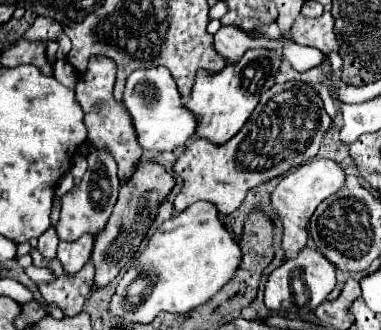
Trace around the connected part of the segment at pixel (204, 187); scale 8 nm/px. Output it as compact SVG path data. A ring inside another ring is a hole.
M287 81L273 85L261 95L249 123L229 143L215 145L207 139L187 143L183 155L173 165L173 171L185 181L181 193L175 197L175 211L185 211L195 201L211 201L219 213L233 213L249 189L315 159L329 127L331 117L325 113L319 93L309 83Z

